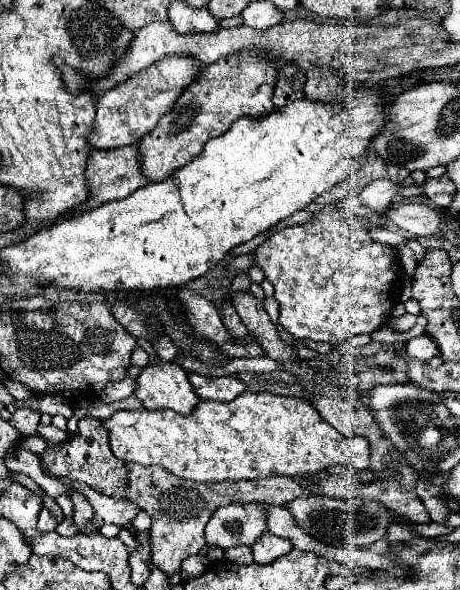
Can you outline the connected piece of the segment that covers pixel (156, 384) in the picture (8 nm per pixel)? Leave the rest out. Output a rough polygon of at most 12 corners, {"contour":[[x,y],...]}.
{"contour":[[174,362],[146,366],[134,394],[148,410],[190,414],[200,402]]}

